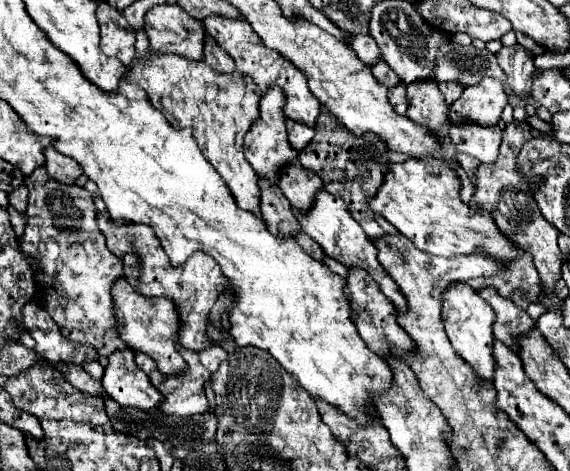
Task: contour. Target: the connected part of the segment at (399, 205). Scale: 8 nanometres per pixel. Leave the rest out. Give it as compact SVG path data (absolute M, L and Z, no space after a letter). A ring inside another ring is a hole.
M438 158L426 160L408 160L402 164L390 164L390 172L384 178L378 194L370 200L370 208L376 214L382 214L392 226L398 228L416 248L432 256L456 258L468 254L488 254L504 264L506 272L500 272L492 278L486 278L486 286L496 288L502 298L512 300L516 306L526 308L532 302L540 302L542 286L538 272L532 264L532 256L506 238L490 212L474 210L460 200L460 178L456 172ZM510 274L510 276L508 276Z

